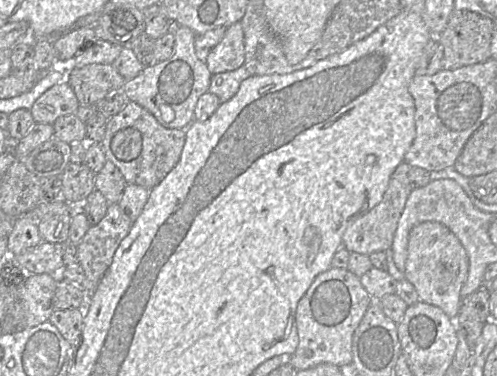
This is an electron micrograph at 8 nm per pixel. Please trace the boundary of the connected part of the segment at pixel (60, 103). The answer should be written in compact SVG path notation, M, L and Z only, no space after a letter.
M62 81L45 91L30 111L35 123L53 124L59 117L76 114L79 106L71 85Z

